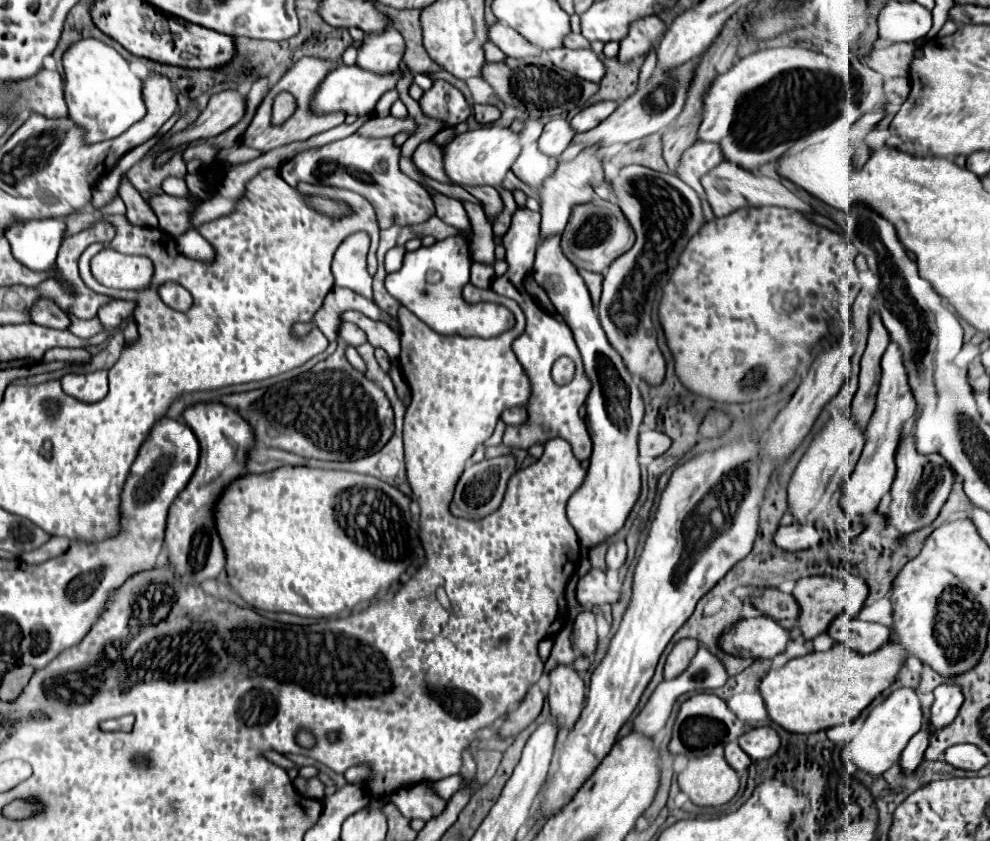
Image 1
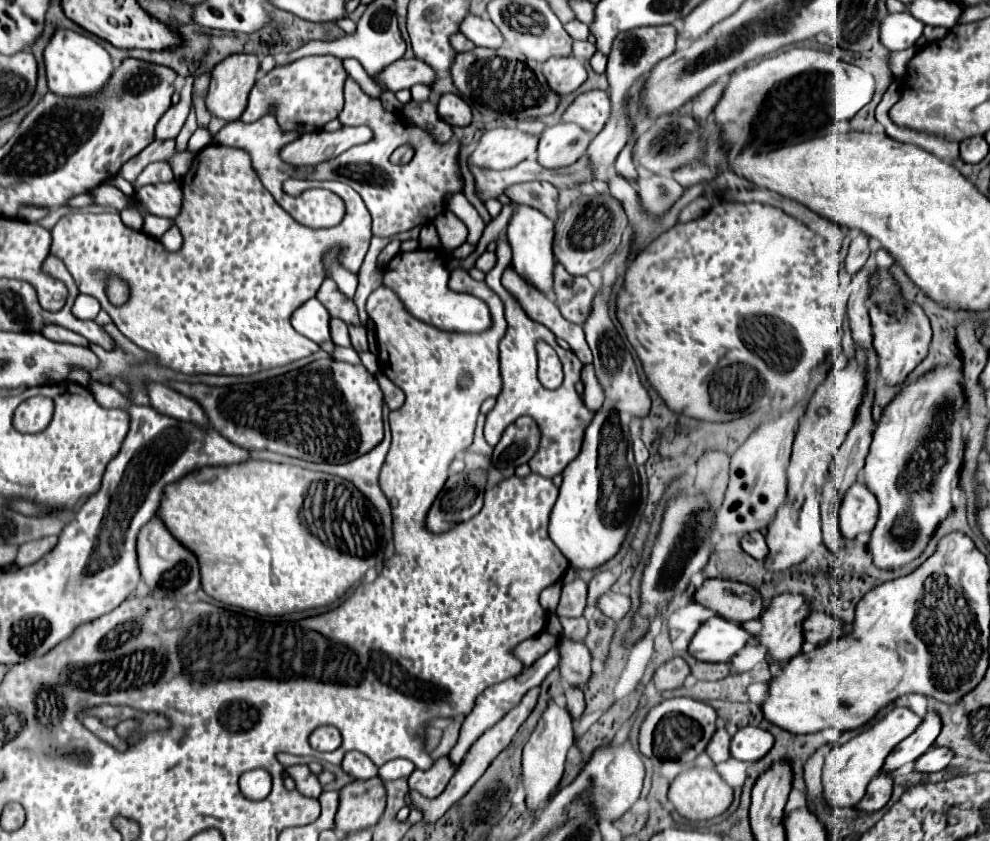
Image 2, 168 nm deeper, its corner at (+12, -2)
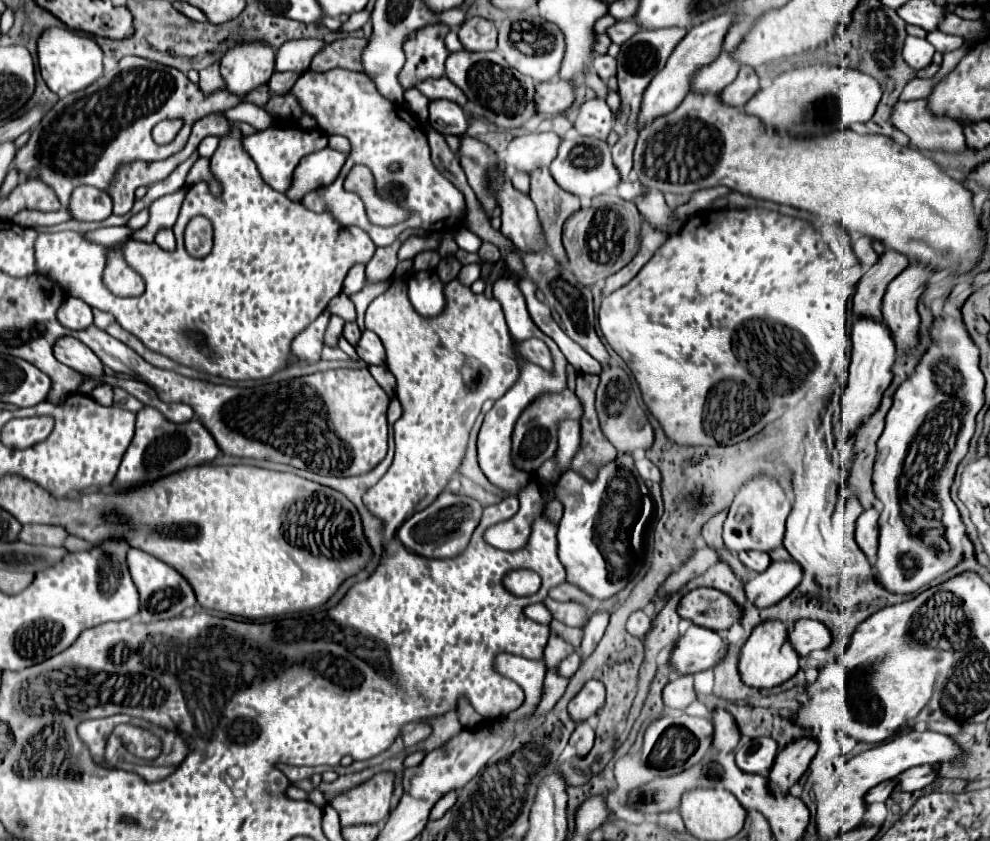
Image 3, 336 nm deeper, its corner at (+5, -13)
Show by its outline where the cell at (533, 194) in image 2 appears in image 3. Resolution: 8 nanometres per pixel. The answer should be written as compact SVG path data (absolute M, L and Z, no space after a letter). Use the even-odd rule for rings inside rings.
M533 178L531 180L531 200L537 208L539 220L545 228L553 228L553 234L547 234L547 246L551 246L551 254L565 262L565 250L561 244L561 228L563 222L579 210L579 198L563 190L557 182L547 178Z

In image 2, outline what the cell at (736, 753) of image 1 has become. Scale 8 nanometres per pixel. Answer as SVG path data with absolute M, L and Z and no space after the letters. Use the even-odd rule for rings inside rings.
M720 727L716 731L716 735L712 735L708 747L706 747L706 753L712 757L714 763L720 763L720 761L726 761L730 757L730 735L724 727Z

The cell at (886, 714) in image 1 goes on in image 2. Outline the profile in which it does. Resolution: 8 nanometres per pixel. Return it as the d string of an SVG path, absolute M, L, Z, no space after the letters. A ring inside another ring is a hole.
M894 707L890 709L880 721L874 721L868 729L864 729L860 735L850 739L846 745L836 747L830 751L826 757L826 765L822 771L822 781L824 781L824 797L832 809L844 809L844 807L854 807L866 793L868 783L880 773L880 767L884 765L884 759L888 753L904 741L916 727L922 723L922 719L912 713L906 707Z

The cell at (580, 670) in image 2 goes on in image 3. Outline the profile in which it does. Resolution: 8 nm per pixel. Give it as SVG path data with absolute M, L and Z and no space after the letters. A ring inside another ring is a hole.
M587 680L585 686L577 692L577 696L571 700L569 706L569 714L571 718L575 718L575 722L587 720L589 716L593 716L601 704L605 702L605 686L599 680Z

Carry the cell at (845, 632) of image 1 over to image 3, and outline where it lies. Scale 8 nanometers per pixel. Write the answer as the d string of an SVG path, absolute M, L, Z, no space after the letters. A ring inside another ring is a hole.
M797 620L791 628L791 644L799 656L831 646L831 632L817 620Z

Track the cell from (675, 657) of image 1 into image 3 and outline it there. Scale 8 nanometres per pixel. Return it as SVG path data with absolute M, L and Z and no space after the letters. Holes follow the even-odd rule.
M677 676L669 680L669 684L663 688L663 702L669 708L685 710L691 702L695 700L695 690L693 690L693 676Z

